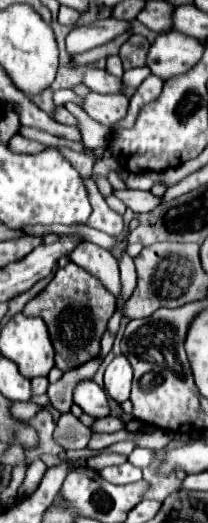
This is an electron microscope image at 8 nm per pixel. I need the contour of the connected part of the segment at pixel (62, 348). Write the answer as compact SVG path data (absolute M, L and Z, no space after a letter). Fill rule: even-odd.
M70 261L54 273L54 279L46 285L44 291L26 303L24 315L36 315L44 319L56 351L56 367L70 371L98 357L100 341L108 319L114 315L114 309L114 295L108 293L100 279Z

